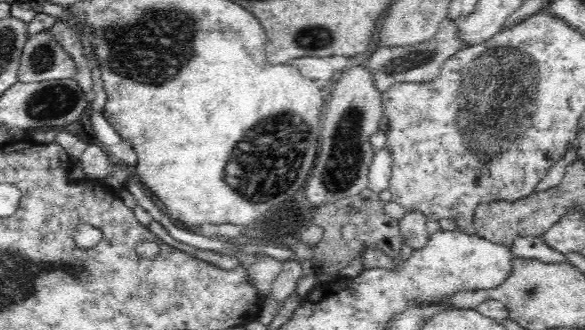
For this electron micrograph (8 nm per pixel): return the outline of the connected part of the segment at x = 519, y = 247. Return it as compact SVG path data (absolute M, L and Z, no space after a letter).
M543 236L517 237L510 248L512 255L519 258L536 259L546 263L568 262L565 254L559 253L548 246Z

